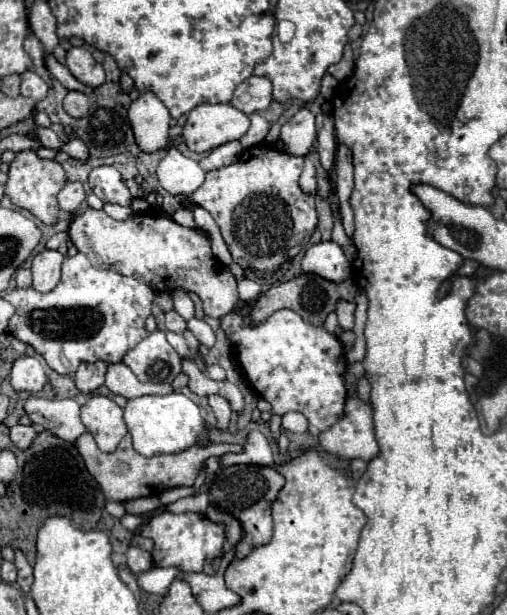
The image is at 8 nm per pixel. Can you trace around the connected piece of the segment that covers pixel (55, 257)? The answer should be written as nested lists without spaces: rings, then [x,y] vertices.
[[[42,250],[32,260],[32,276],[34,284],[32,288],[38,292],[50,292],[60,282],[60,270],[62,270],[64,254],[58,250]]]

